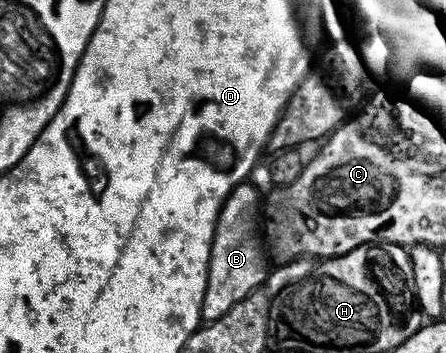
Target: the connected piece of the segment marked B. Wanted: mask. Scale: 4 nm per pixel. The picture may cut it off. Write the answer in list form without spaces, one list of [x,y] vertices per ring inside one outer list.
[[[245,181],[235,186],[218,213],[218,222],[214,226],[214,243],[210,245],[210,270],[206,274],[206,280],[212,280],[212,284],[206,284],[210,298],[208,304],[202,304],[203,319],[213,320],[231,313],[237,307],[234,306],[237,302],[244,301],[257,286],[259,289],[266,281],[268,265],[266,266],[265,260],[262,259],[262,246],[258,243],[257,232],[254,231],[254,217],[258,214],[258,194],[250,185],[249,181]]]

